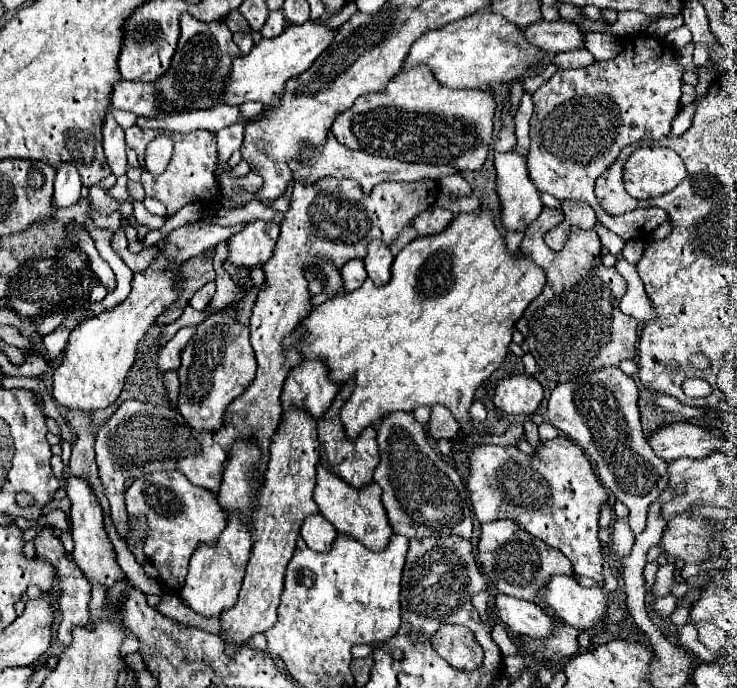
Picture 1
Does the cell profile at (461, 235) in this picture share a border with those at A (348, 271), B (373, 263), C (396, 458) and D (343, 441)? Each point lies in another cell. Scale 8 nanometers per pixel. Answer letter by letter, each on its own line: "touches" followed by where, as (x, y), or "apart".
A: touches (357, 288)
B: touches (390, 277)
C: touches (391, 412)
D: touches (341, 408)

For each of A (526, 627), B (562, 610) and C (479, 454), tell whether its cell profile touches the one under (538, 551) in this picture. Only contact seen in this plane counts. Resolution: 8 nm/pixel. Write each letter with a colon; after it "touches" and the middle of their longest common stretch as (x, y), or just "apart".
A: touches (517, 598)
B: touches (548, 581)
C: touches (536, 538)

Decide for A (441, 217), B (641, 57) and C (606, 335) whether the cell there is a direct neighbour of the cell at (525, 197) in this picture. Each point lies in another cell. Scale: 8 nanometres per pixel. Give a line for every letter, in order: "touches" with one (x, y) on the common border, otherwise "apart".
A: apart
B: touches (530, 176)
C: touches (535, 218)

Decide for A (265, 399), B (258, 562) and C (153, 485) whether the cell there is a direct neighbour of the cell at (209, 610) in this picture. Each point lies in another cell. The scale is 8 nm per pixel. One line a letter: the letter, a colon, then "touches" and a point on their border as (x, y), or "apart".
A: touches (249, 437)
B: touches (251, 546)
C: touches (204, 541)

